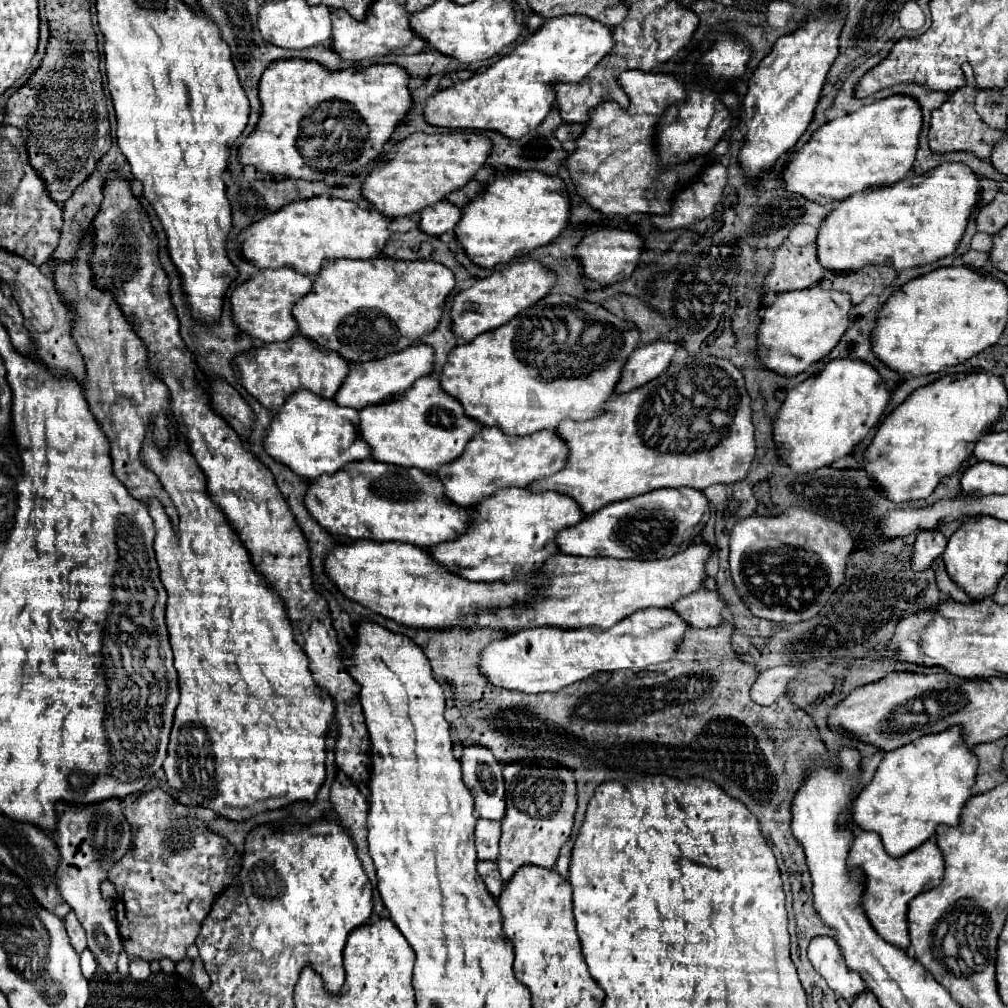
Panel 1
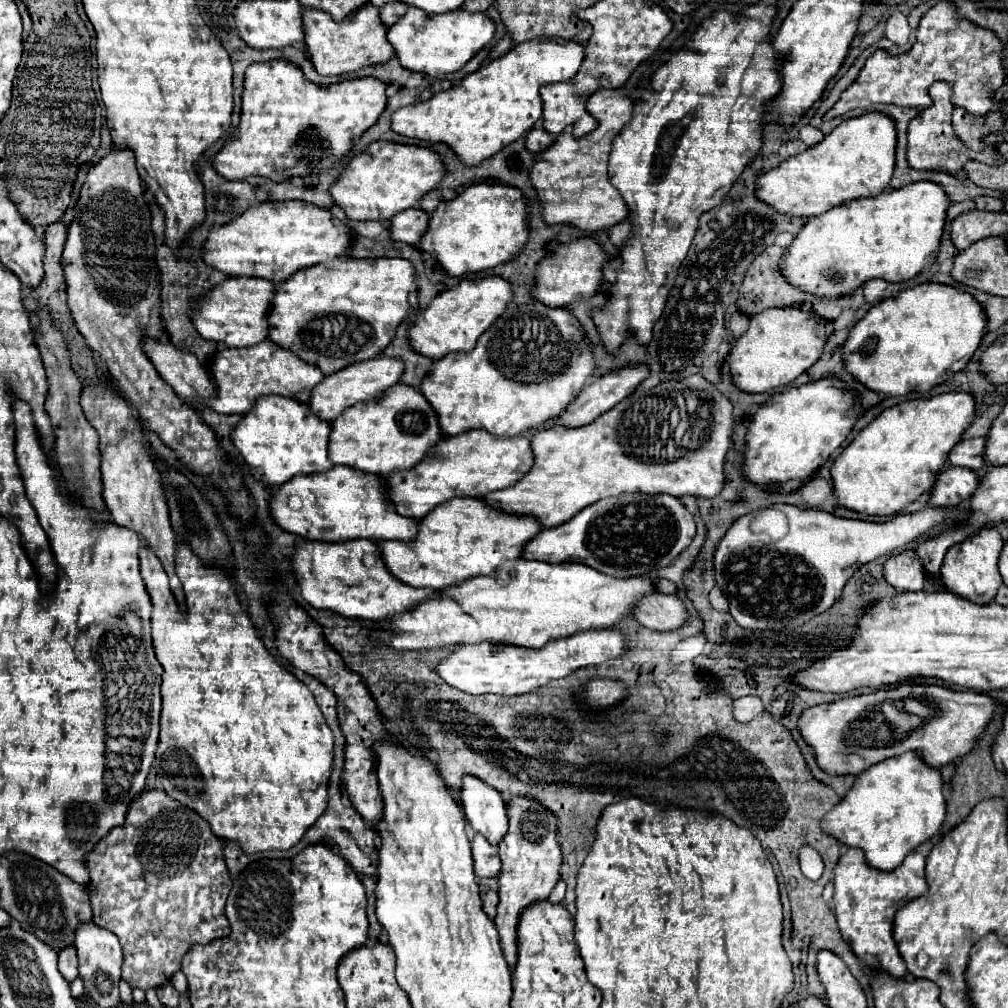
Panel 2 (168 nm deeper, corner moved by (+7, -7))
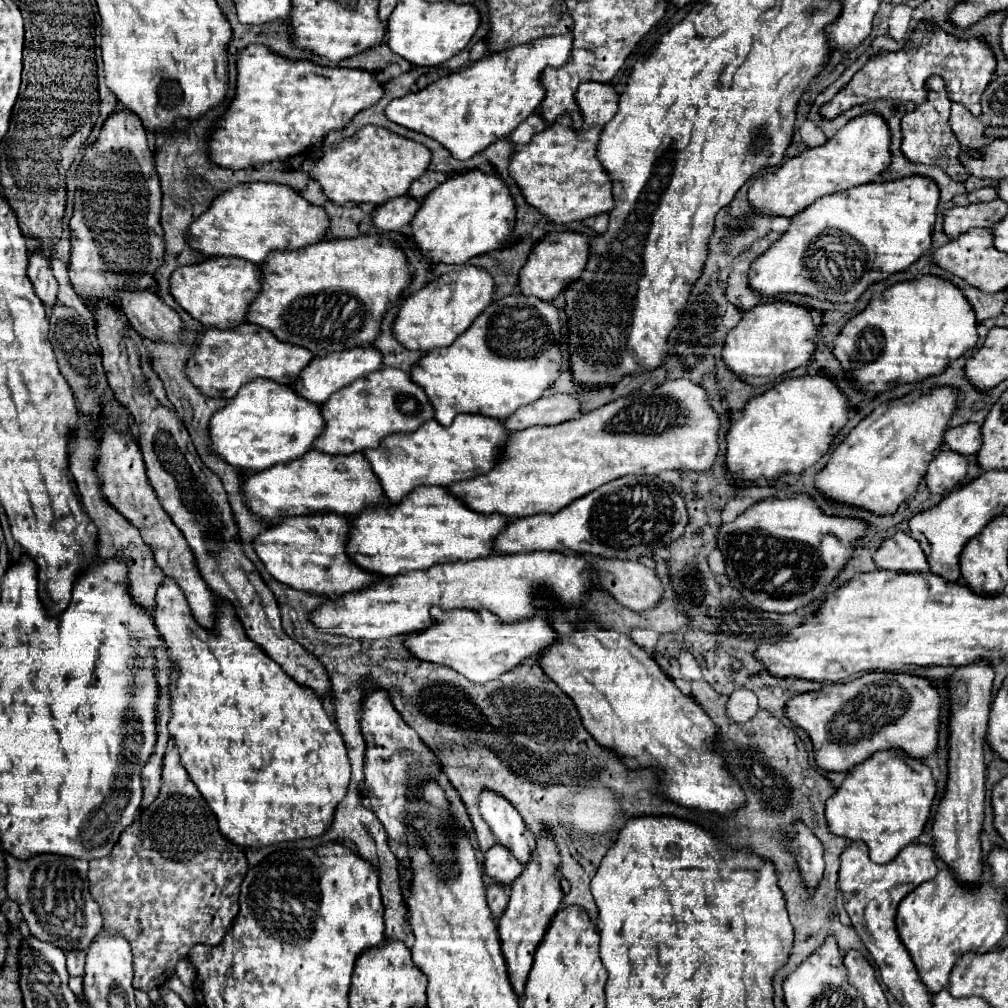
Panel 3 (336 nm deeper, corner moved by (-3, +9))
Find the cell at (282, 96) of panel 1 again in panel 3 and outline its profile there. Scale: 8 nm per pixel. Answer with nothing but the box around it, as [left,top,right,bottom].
[208,44,384,168]

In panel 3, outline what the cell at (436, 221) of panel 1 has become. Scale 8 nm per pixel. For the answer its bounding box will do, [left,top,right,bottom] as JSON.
[372,196,420,230]

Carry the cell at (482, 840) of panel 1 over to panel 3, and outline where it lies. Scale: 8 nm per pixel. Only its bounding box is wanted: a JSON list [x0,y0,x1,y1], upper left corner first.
[484,844,524,886]

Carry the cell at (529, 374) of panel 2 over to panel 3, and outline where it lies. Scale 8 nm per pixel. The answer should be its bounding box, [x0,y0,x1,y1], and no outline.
[410,294,580,430]

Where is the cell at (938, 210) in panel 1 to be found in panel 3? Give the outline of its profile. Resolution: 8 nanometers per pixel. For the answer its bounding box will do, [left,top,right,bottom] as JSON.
[748,176,938,304]

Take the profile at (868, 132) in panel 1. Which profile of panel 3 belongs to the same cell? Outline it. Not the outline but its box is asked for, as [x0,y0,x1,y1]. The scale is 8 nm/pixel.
[748,114,890,218]

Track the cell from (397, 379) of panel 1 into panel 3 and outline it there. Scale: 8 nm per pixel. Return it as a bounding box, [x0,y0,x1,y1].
[292,346,382,404]

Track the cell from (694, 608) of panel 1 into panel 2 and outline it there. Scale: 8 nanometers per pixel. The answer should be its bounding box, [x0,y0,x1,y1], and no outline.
[634,592,688,632]

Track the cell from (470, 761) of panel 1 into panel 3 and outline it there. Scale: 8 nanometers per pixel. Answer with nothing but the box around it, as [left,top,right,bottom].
[480,792,532,864]

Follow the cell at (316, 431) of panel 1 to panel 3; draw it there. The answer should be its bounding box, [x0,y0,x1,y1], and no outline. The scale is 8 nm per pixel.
[208,378,324,472]

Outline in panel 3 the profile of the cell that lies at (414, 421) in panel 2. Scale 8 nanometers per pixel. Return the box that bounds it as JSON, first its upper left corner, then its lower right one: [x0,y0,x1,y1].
[312,368,434,454]

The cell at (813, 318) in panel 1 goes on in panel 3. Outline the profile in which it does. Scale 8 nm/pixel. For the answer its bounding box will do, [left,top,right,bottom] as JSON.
[722,302,818,386]

